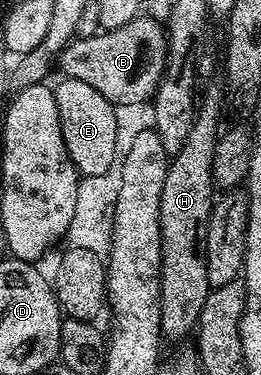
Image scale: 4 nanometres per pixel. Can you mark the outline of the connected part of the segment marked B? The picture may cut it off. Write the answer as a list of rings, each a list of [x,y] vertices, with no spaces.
[[[141,16],[130,20],[130,24],[122,24],[122,28],[113,30],[104,30],[94,36],[79,36],[69,42],[66,49],[60,54],[58,59],[59,73],[66,78],[82,80],[90,84],[90,88],[98,88],[106,100],[110,100],[112,105],[117,108],[123,106],[140,106],[149,101],[152,95],[156,93],[160,77],[164,74],[164,65],[168,59],[168,36],[163,25],[160,26],[152,18]]]

